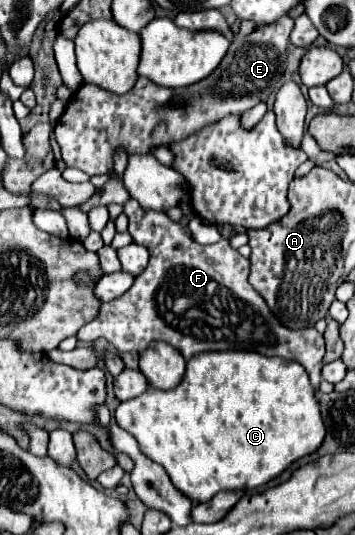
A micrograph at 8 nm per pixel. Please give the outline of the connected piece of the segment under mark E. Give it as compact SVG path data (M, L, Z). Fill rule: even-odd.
M281 17L275 21L275 25L263 25L249 33L247 37L235 37L229 51L225 53L219 67L201 83L183 87L183 89L165 89L155 85L147 77L139 77L135 89L131 93L125 93L123 97L115 97L113 93L103 93L103 89L95 89L95 85L83 85L73 93L73 97L67 103L65 113L55 125L55 141L61 147L61 157L67 167L77 167L89 177L99 173L109 173L113 169L113 155L119 149L125 149L127 155L149 155L155 147L171 147L175 141L183 141L191 137L193 133L201 131L207 125L213 125L215 121L221 121L229 115L243 115L247 109L255 107L261 101L267 101L267 97L277 91L283 83L283 75L287 69L287 47L289 47L289 33L293 29L291 17Z

